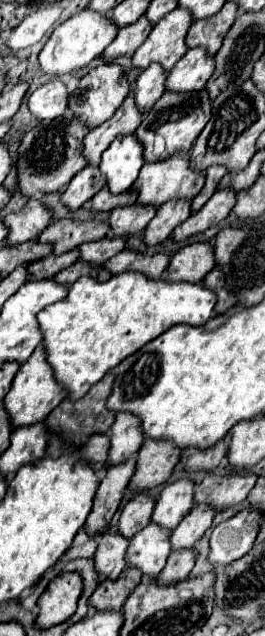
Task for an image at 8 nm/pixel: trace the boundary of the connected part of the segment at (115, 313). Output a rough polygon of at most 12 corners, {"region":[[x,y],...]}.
{"region":[[89,276],[37,314],[67,400],[175,324],[201,284]]}

